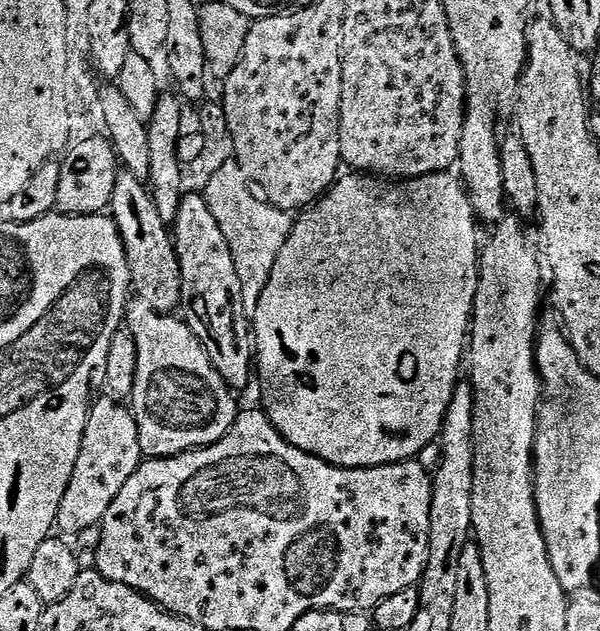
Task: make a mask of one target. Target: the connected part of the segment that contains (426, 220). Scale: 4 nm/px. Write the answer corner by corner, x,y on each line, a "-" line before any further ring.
443,172
441,174
429,174
419,178
407,178
405,180
379,180
374,176
350,176
354,178
339,177
329,191
322,195
313,206
309,207
295,221
294,229
291,230
280,256
272,270
272,276
258,301
257,313
262,314
262,330
256,334
258,344
258,370
256,366
256,382
262,385
262,402
264,413
270,419
275,430
286,439
290,445
297,447
306,454
326,462
329,466
342,466
346,470
363,470
369,466
391,466
393,462
409,462
419,457
418,453
437,439
442,433
442,424
446,421
446,413
450,407
450,402
454,398
454,388
459,385
458,365
464,362
464,347
468,342
468,331
474,312
474,297
478,291
478,276
480,273
480,238
478,242
478,226
474,205
470,202
470,195
463,183
457,177
453,178
453,173

